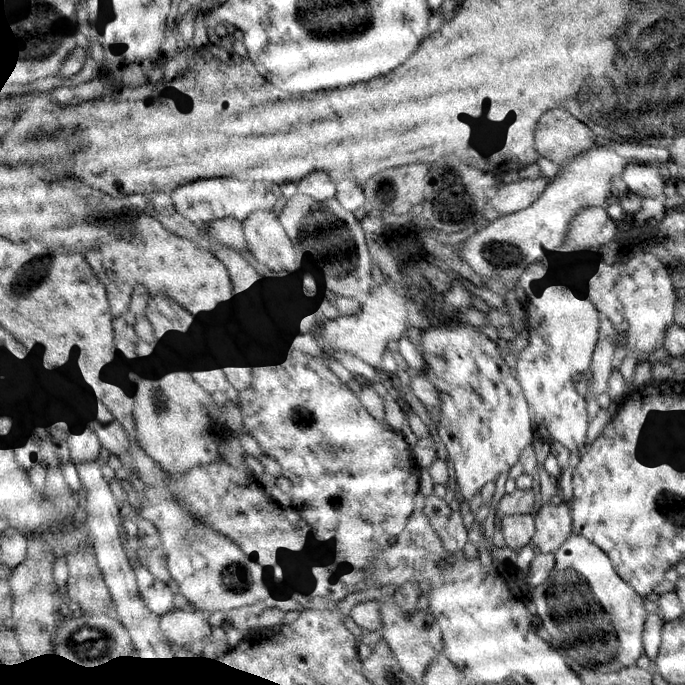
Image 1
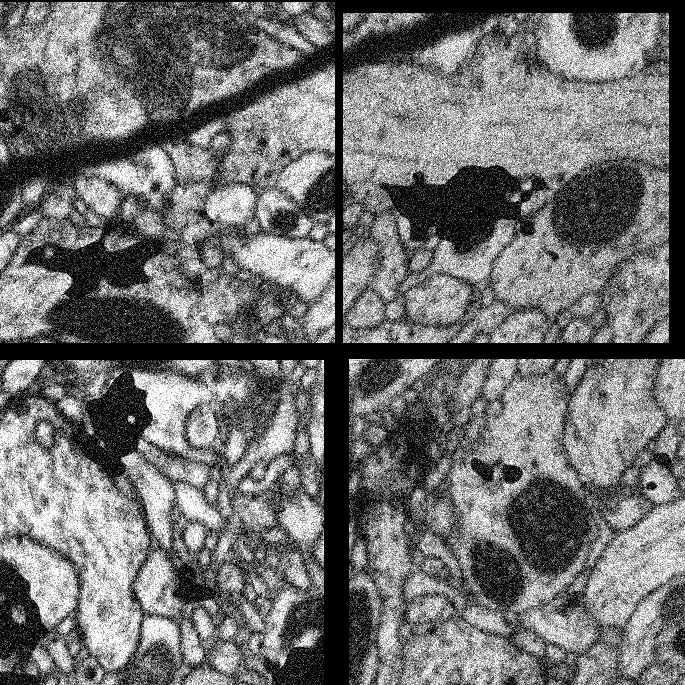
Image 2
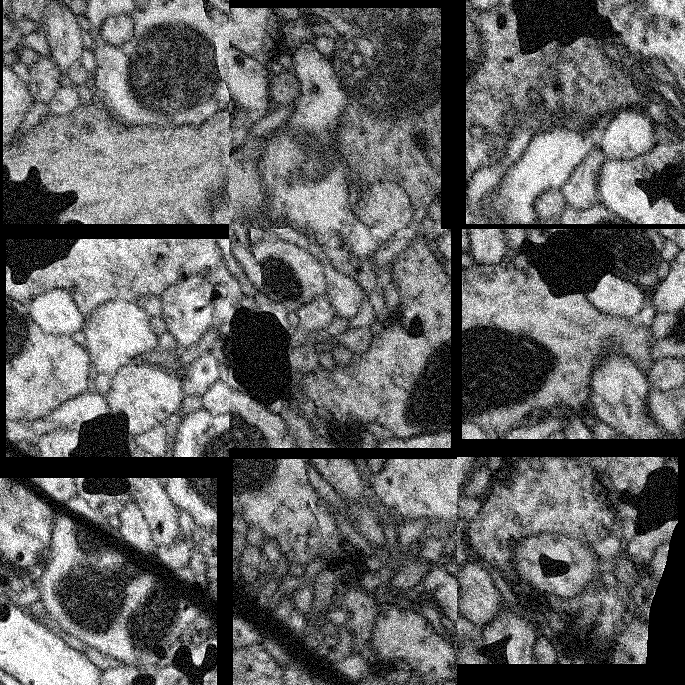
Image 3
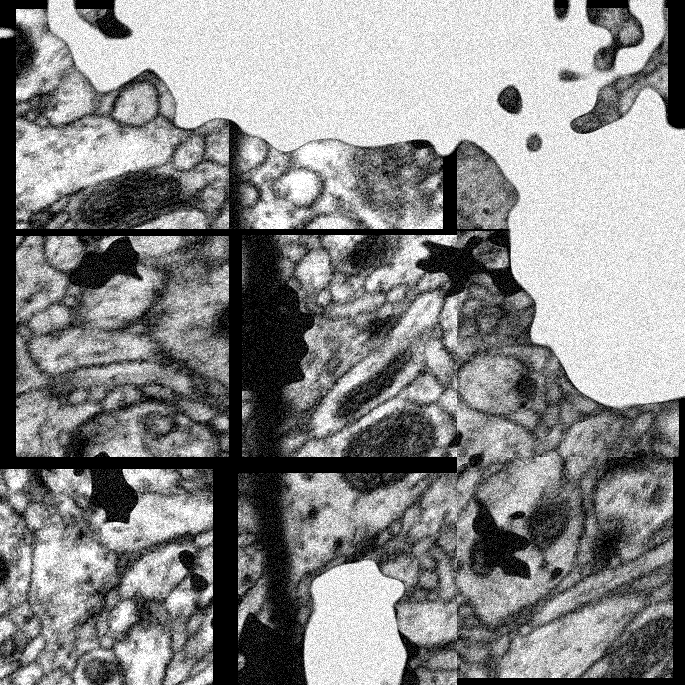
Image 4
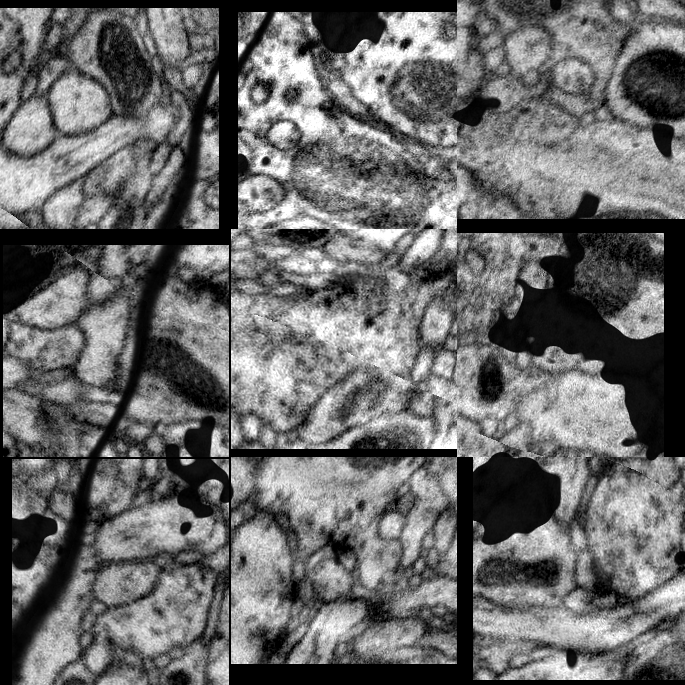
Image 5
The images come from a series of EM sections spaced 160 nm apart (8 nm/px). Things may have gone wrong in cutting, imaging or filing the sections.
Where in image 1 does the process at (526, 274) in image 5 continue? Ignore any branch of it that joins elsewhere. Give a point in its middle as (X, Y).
(201, 201)

